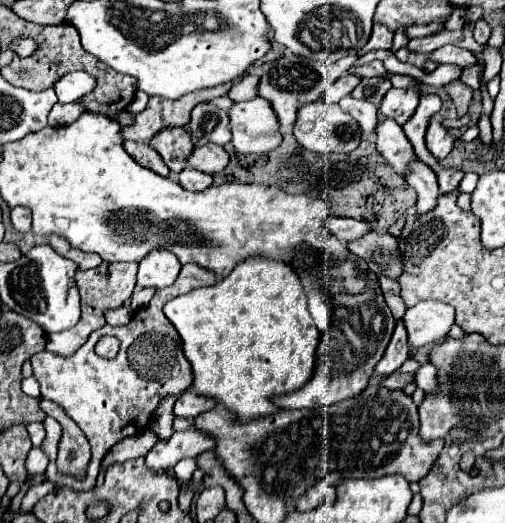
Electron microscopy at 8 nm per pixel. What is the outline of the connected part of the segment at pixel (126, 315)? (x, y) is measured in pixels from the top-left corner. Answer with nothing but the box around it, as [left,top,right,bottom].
[105,306,133,326]

